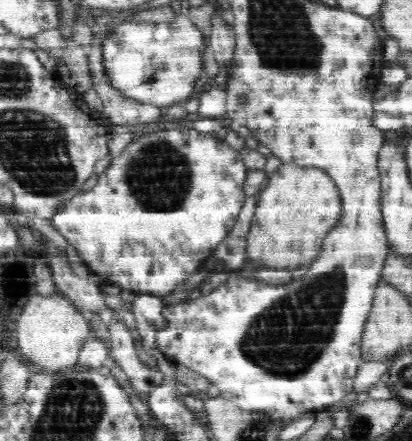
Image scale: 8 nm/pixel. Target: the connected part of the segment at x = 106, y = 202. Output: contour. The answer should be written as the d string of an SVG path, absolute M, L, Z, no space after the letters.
M170 129L170 131L156 131L156 133L144 133L136 136L135 140L124 148L124 151L111 159L111 164L98 176L97 184L92 190L77 193L68 200L56 215L50 218L54 229L76 249L80 259L89 271L93 271L93 279L101 283L116 285L121 290L130 290L136 294L152 294L156 297L171 294L182 281L196 275L208 257L212 257L214 250L232 231L237 221L242 205L246 201L244 194L244 180L249 170L240 157L239 150L231 148L225 141L218 139L213 134L200 133L194 129Z

